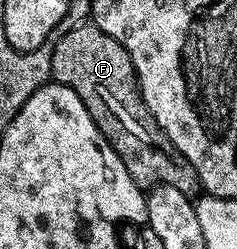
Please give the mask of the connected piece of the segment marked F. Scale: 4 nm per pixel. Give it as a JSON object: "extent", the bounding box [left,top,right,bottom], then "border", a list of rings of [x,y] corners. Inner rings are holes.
{"extent":[52,24,200,196],"border":[[[94,24],[76,26],[72,31],[67,32],[54,48],[52,78],[64,86],[74,88],[74,92],[78,92],[78,100],[82,100],[82,104],[104,100],[104,110],[108,116],[102,116],[102,120],[98,123],[98,128],[102,133],[112,132],[114,136],[109,136],[109,138],[120,138],[124,142],[122,146],[130,146],[128,142],[134,142],[134,146],[142,146],[142,148],[146,146],[144,150],[122,150],[130,160],[134,160],[132,164],[126,164],[126,168],[140,187],[150,188],[150,178],[160,176],[160,172],[152,172],[154,154],[158,152],[158,156],[160,154],[172,156],[168,160],[170,164],[168,164],[166,172],[162,172],[162,174],[166,174],[164,180],[170,180],[170,186],[179,190],[186,188],[186,195],[192,196],[197,193],[200,181],[194,168],[189,162],[182,162],[178,156],[174,156],[174,144],[166,144],[167,137],[158,129],[150,108],[144,107],[144,101],[140,95],[140,85],[134,72],[134,64],[126,52],[126,48],[122,48],[122,44],[118,44],[118,40],[106,36],[106,32],[102,32]],[[133,110],[138,110],[142,115],[142,124],[129,117]]]}

